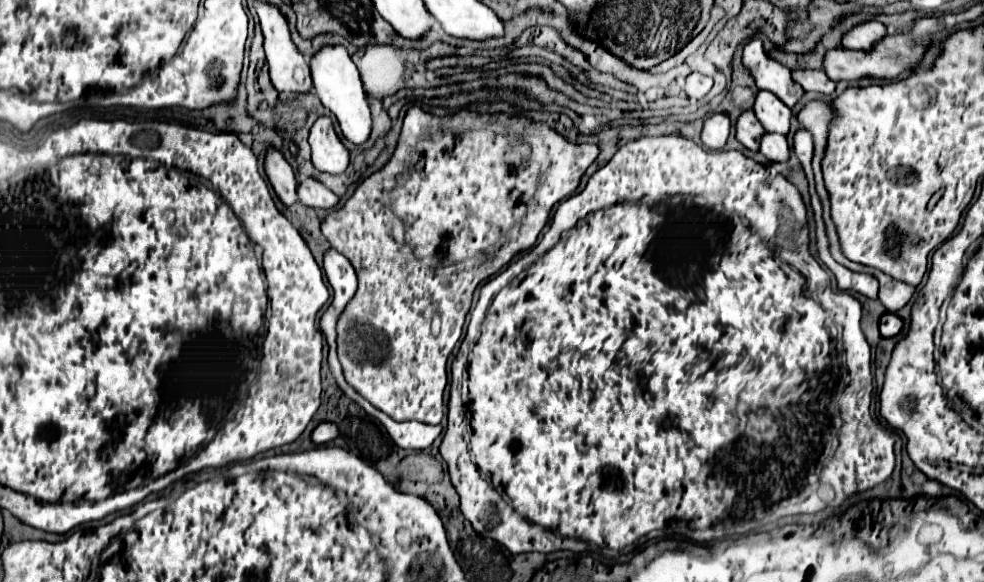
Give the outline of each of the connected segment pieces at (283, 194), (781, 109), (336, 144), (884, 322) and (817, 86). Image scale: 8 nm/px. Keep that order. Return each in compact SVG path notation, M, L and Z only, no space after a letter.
M269 150L267 158L265 158L265 172L269 176L269 182L275 190L275 194L279 196L279 200L285 206L293 206L297 204L297 180L295 174L291 170L291 166L287 164L287 160L283 158L281 152L277 150Z
M761 90L757 94L753 112L759 118L759 122L765 126L767 132L777 132L777 134L789 136L793 112L775 94Z
M327 116L319 118L309 134L309 144L313 152L313 166L319 172L327 174L343 174L349 166L349 152L341 144L339 136L335 134L335 128Z
M885 312L885 314L881 316L879 330L881 330L881 336L883 336L883 338L893 338L893 336L901 334L901 330L903 330L903 320L901 320L897 314Z
M795 70L793 80L803 86L805 92L819 92L819 94L833 94L837 88L837 82L827 78L825 72L819 70Z

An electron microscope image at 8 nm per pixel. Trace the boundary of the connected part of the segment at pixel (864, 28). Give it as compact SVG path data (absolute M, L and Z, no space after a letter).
M865 22L865 24L855 26L843 38L843 46L849 48L849 50L867 50L867 52L871 52L887 34L889 32L881 22Z

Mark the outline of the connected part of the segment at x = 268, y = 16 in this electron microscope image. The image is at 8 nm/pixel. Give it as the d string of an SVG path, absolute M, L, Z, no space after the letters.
M255 2L255 10L259 14L261 30L263 30L263 36L265 36L265 56L267 56L267 62L271 66L269 68L271 70L271 82L277 88L277 92L289 92L289 94L309 94L309 92L313 92L309 64L307 64L305 56L291 42L285 16L275 6L263 4L263 2Z

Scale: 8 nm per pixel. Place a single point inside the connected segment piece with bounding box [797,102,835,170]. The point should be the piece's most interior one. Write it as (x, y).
(816, 117)

